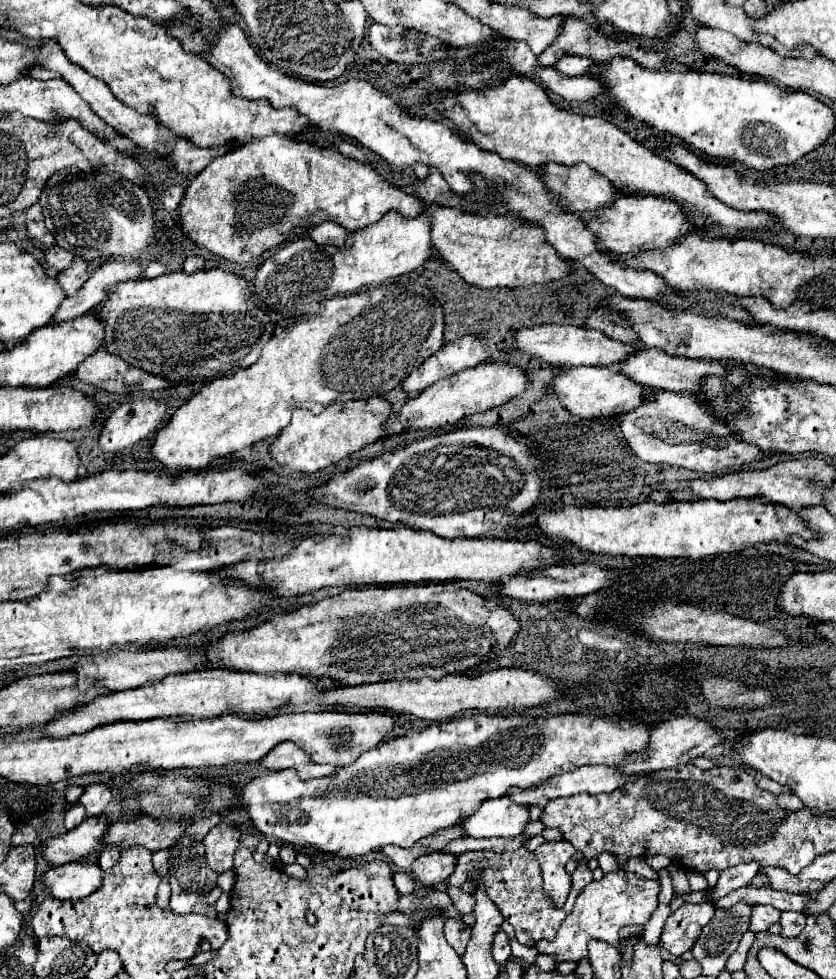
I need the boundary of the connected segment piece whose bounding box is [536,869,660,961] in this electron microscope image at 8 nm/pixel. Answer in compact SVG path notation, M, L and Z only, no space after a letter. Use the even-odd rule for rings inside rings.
M622 869L616 873L606 873L600 881L592 881L584 887L582 895L578 895L576 899L572 913L566 915L564 923L560 925L558 935L552 941L538 941L536 947L540 949L540 953L550 953L558 961L580 961L588 957L588 939L592 937L618 947L620 927L634 923L644 925L658 907L658 893L660 883L654 879L646 879L636 873L626 873Z

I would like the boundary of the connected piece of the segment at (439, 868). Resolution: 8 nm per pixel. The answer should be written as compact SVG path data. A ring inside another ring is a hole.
M444 851L426 853L418 861L414 861L412 875L416 881L420 881L426 887L448 881L450 873L454 873L456 869L456 859L458 855L454 853L444 853Z

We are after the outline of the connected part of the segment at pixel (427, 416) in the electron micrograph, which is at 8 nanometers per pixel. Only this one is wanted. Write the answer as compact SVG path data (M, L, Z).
M504 361L480 363L480 365L472 367L472 369L458 371L456 375L446 377L446 379L430 385L418 397L410 399L402 407L402 411L398 415L394 415L386 423L386 433L396 435L406 427L412 427L412 429L438 429L438 427L454 425L462 417L468 417L468 415L474 415L474 413L480 413L480 411L488 411L492 407L500 407L502 403L522 395L526 391L528 383L530 383L528 371L524 371L518 365L504 363Z

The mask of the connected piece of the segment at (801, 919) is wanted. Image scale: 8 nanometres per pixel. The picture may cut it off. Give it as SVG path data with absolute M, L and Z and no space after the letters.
M782 913L780 925L782 925L782 935L784 937L798 937L804 929L806 915L802 913Z

